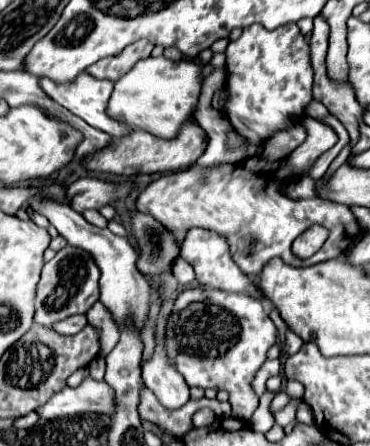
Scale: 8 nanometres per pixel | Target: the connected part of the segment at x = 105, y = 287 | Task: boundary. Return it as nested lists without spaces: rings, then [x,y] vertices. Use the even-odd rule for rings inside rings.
[[[33,198],[33,202],[29,202],[29,206],[37,212],[41,212],[43,216],[47,216],[47,220],[57,228],[57,232],[61,236],[67,238],[69,244],[73,244],[77,248],[83,248],[93,256],[93,260],[97,262],[97,266],[101,270],[101,280],[99,280],[101,302],[111,310],[119,328],[123,326],[123,322],[127,318],[135,318],[135,326],[141,332],[143,322],[147,318],[147,310],[149,310],[149,284],[147,284],[145,276],[135,266],[137,254],[131,248],[129,240],[123,238],[123,236],[115,236],[109,228],[97,228],[97,226],[89,224],[71,206],[57,204],[57,202],[47,200],[47,198]]]

